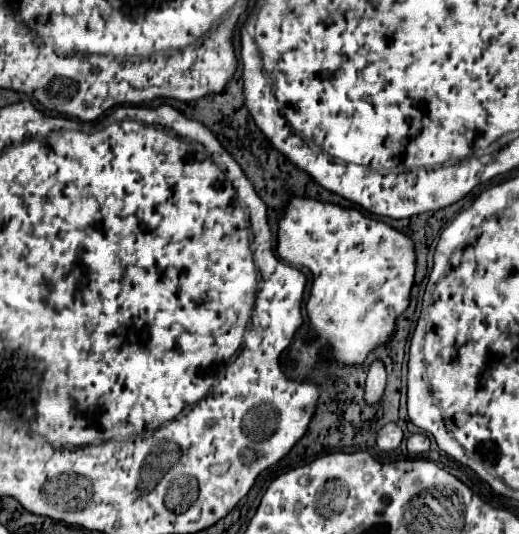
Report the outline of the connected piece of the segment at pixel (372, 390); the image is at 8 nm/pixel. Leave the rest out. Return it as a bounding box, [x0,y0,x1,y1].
[365,361,385,403]

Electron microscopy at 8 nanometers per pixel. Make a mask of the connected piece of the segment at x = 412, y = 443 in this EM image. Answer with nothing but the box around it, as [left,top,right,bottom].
[407,435,429,455]

